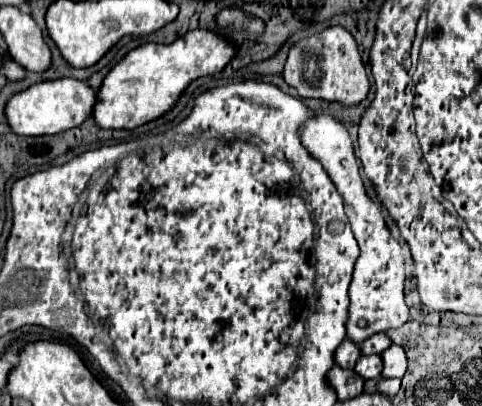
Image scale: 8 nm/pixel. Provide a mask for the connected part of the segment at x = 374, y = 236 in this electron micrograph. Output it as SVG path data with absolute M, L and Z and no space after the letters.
M317 114L299 132L301 144L311 152L315 160L321 162L325 172L329 174L331 182L335 184L337 192L343 198L345 214L349 218L351 230L355 240L361 248L361 256L357 258L353 280L349 286L349 318L347 318L347 338L355 344L361 344L369 336L377 332L387 332L389 328L399 328L409 320L409 308L403 300L403 282L405 282L405 264L399 242L391 236L385 226L385 218L377 202L373 202L365 188L359 174L359 166L353 154L353 142L349 132L341 122L327 114Z

